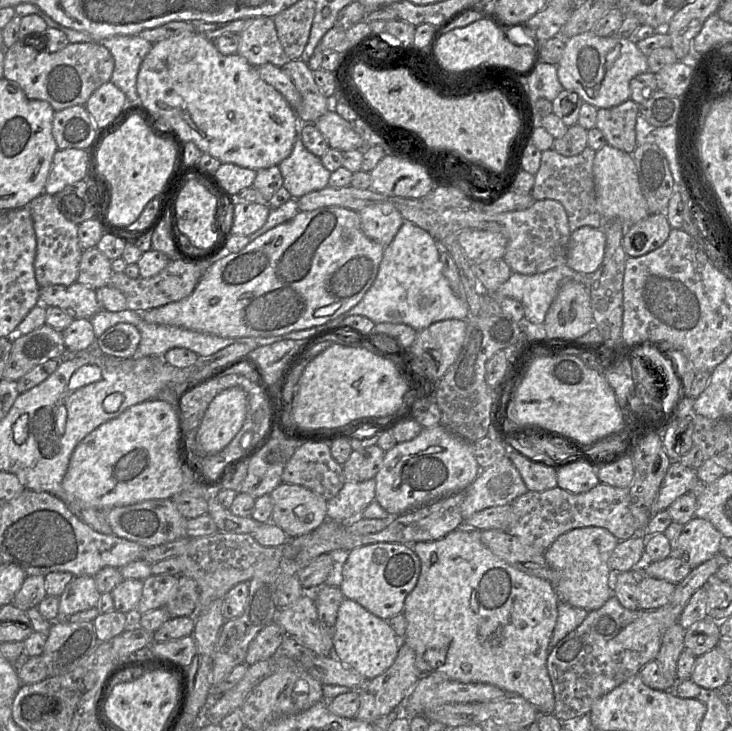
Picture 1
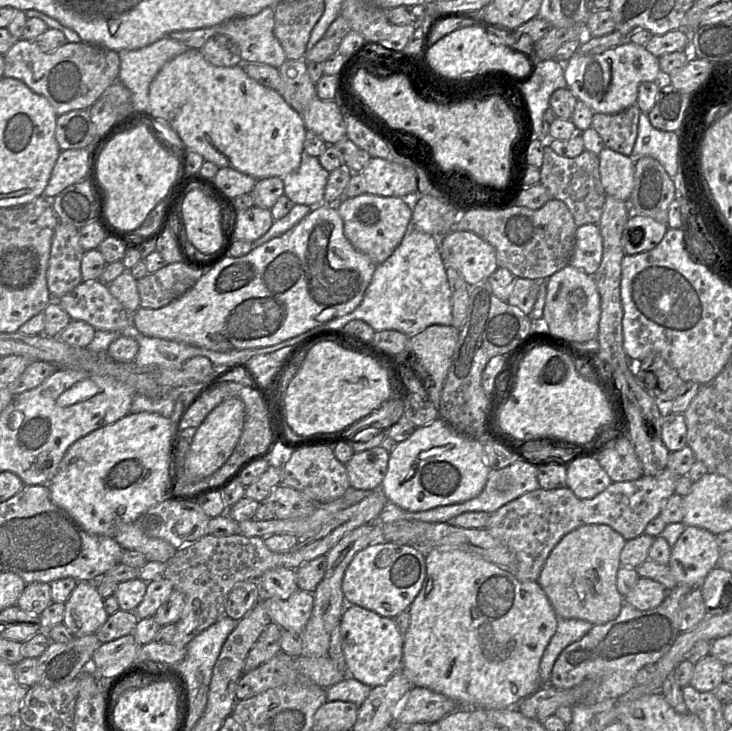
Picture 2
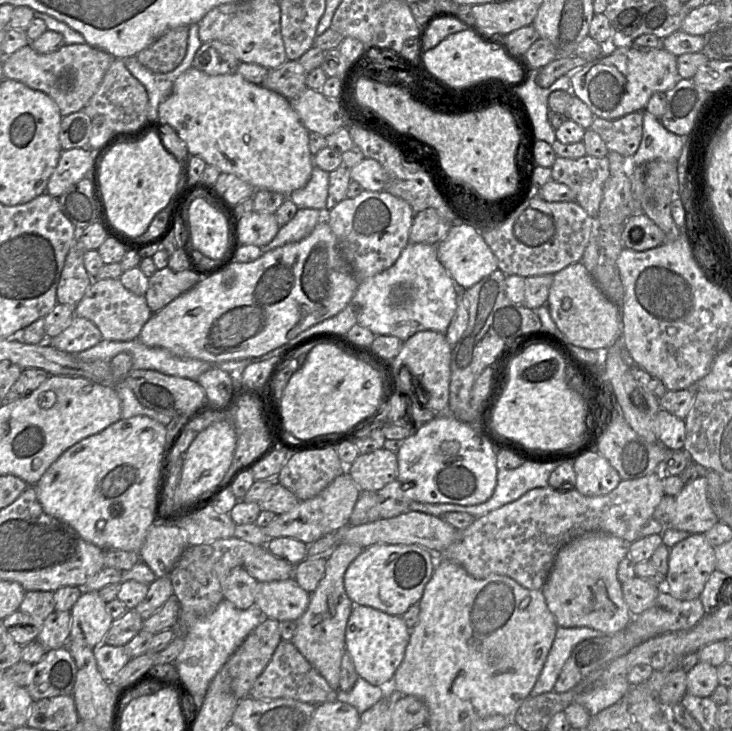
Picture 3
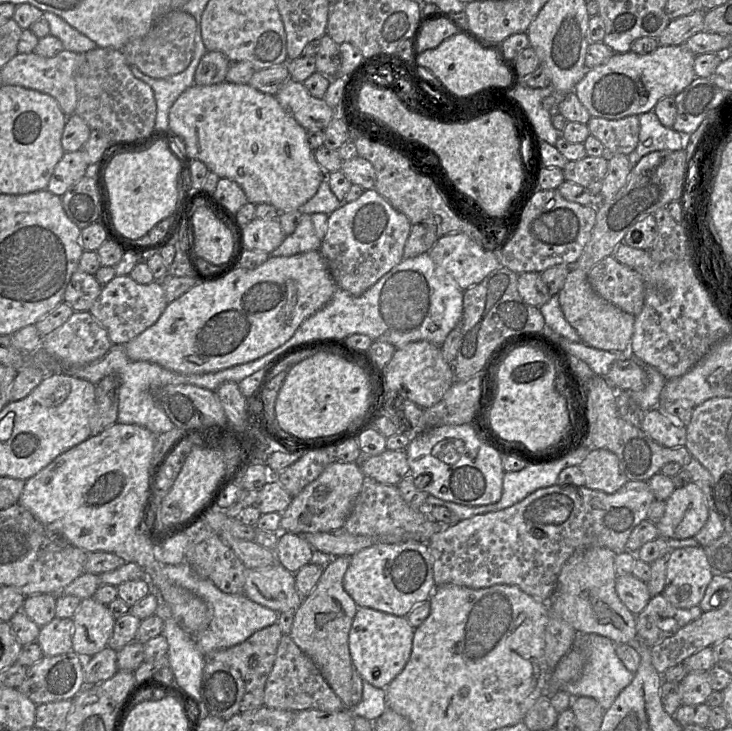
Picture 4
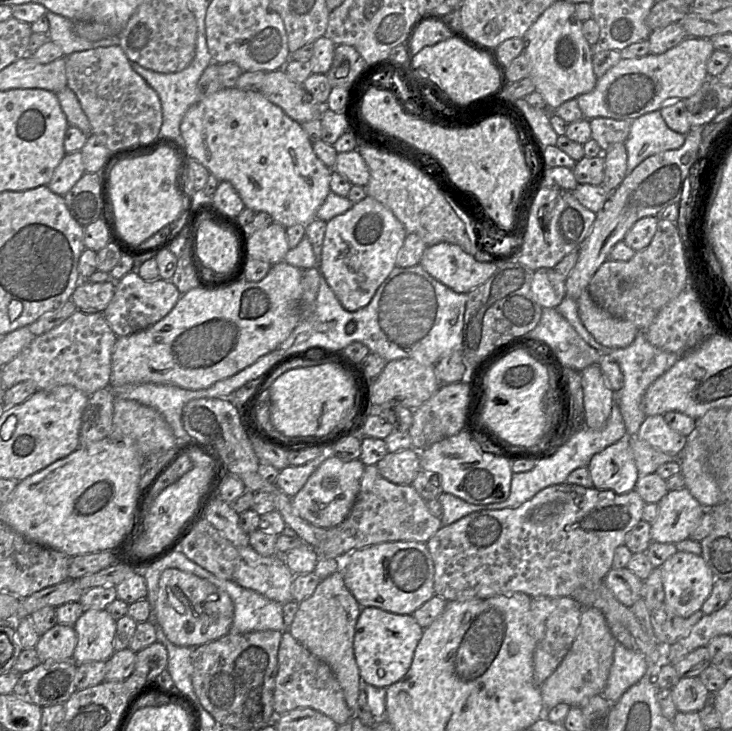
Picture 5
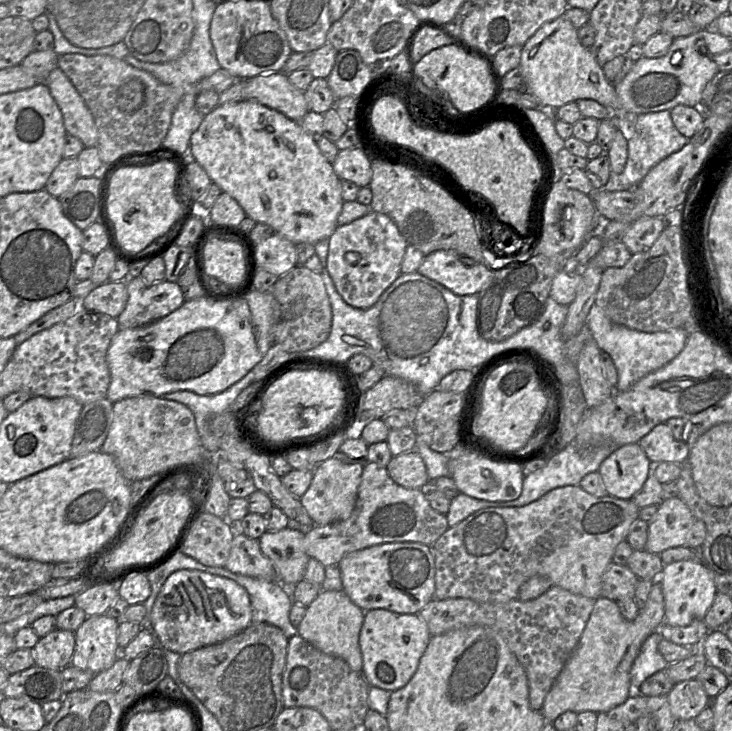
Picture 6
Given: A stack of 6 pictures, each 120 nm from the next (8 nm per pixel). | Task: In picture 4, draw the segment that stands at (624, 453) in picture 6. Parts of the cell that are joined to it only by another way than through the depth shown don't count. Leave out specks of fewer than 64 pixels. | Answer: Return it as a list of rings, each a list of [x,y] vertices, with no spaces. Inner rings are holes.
[[[594,449],[578,466],[585,477],[585,487],[613,494],[629,480],[620,467],[618,457],[607,449]]]

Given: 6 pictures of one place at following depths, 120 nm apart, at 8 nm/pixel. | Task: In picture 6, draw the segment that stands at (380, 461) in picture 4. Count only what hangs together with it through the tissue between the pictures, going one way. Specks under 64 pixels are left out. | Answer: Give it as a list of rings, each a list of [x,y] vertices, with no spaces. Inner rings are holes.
[[[415,449],[392,456],[386,469],[394,482],[405,488],[425,489],[429,482],[425,463]]]

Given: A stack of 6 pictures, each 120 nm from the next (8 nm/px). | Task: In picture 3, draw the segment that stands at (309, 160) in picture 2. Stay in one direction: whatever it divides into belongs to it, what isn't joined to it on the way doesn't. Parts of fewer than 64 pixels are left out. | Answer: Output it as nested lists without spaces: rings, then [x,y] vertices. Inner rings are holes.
[[[314,165],[308,183],[304,187],[294,190],[287,198],[291,199],[298,209],[318,209],[324,211],[325,217],[325,212],[328,212],[325,208],[328,197],[329,173]]]

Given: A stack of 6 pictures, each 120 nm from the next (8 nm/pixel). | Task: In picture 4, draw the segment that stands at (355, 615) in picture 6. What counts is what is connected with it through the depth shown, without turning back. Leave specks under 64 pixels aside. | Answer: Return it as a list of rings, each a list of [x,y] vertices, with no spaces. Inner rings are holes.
[[[350,557],[332,559],[324,569],[312,592],[303,597],[294,614],[290,637],[319,668],[326,682],[342,700],[344,708],[350,709],[351,681],[354,672],[349,651],[349,631],[358,606],[343,588],[343,578],[350,563]]]

